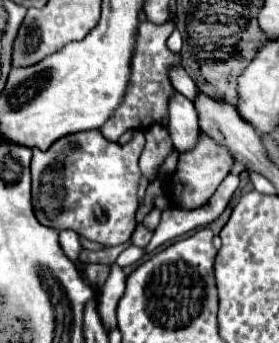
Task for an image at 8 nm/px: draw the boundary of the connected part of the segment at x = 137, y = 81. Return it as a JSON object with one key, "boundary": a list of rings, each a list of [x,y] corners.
{"boundary":[[[149,21],[139,23],[139,39],[137,39],[137,49],[131,55],[131,81],[127,85],[127,93],[123,97],[123,105],[109,117],[109,121],[101,127],[101,133],[107,141],[117,141],[127,129],[147,129],[153,123],[161,123],[169,113],[167,113],[167,103],[173,93],[171,81],[167,77],[167,69],[173,63],[179,63],[181,57],[175,53],[169,53],[165,41],[175,29],[173,21],[165,25],[153,25]]]}

